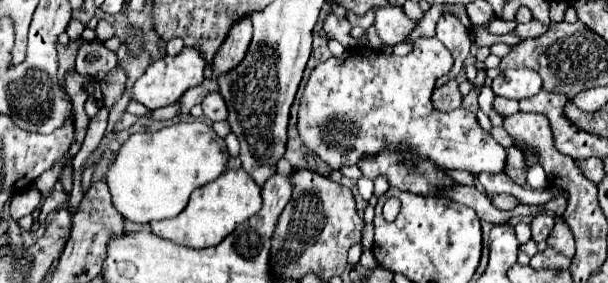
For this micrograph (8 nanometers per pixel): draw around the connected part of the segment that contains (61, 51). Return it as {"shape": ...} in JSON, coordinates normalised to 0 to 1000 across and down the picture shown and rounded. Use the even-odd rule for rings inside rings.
{"shape":[[[123,138],[123,145],[113,145],[110,159],[102,159],[97,148],[92,155],[97,212],[95,276],[99,307],[107,336],[112,336],[110,314],[107,314],[107,279],[110,279],[113,258],[123,251],[123,201],[127,201],[130,173],[133,173],[140,152],[153,152],[153,145],[140,145],[140,138],[130,138],[130,145],[127,145],[127,138]]]}

